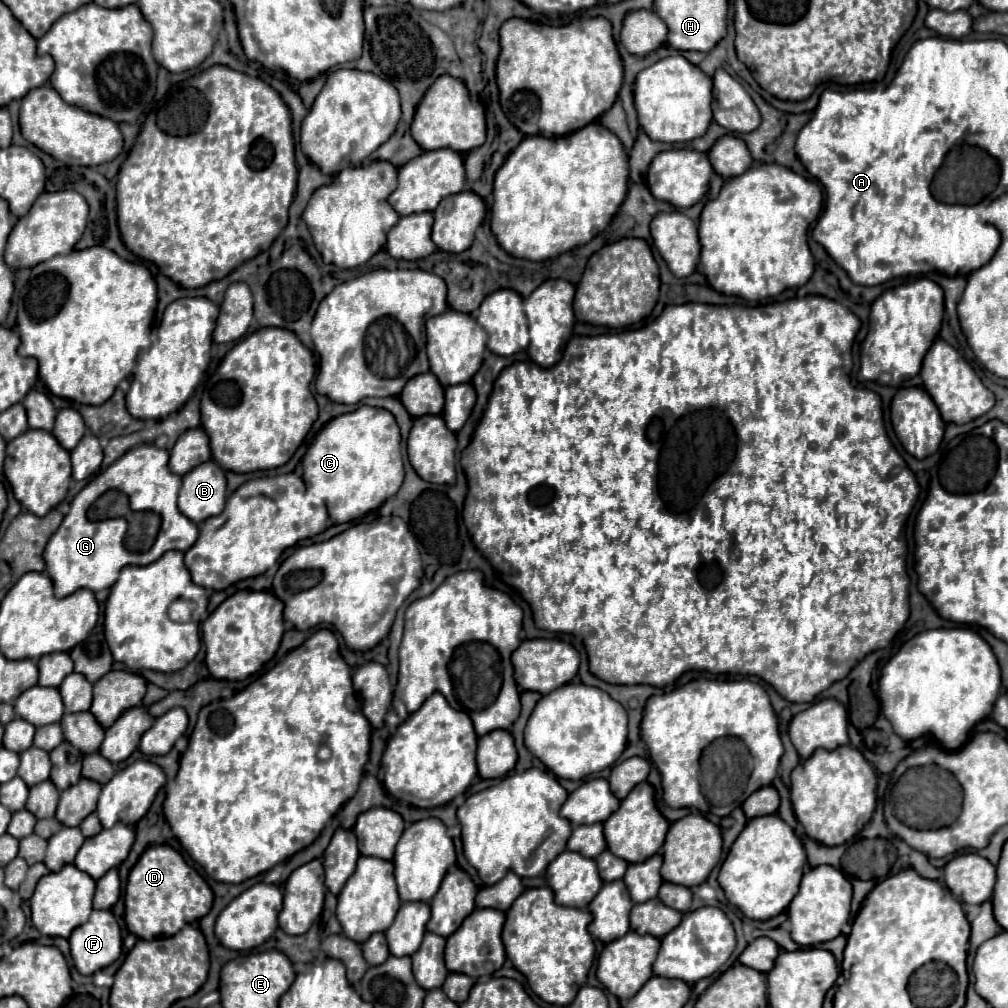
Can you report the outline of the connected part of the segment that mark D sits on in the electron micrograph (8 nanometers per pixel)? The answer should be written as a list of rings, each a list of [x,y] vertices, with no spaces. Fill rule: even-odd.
[[[154,844],[144,850],[136,866],[130,870],[124,902],[126,902],[126,924],[132,934],[144,940],[172,936],[184,924],[196,922],[206,916],[212,908],[212,890],[206,880],[186,864],[180,852],[166,844]]]

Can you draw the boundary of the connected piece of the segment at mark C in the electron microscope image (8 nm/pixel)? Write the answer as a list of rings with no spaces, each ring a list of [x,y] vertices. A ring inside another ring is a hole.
[[[360,406],[354,412],[336,416],[320,430],[302,458],[302,466],[302,478],[308,484],[306,492],[328,508],[334,522],[362,518],[394,496],[404,482],[398,424],[388,410],[372,406]],[[368,482],[374,484],[370,484],[372,490],[368,490]]]

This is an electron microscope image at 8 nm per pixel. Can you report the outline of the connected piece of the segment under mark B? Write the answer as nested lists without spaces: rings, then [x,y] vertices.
[[[218,462],[198,464],[184,478],[178,494],[178,508],[192,522],[202,522],[222,512],[226,502],[226,478]]]

